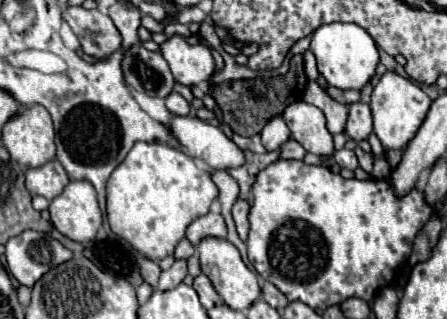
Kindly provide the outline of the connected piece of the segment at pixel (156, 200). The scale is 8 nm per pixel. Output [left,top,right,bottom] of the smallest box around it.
[106,142,218,262]

